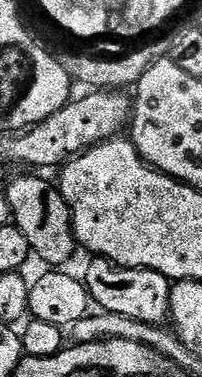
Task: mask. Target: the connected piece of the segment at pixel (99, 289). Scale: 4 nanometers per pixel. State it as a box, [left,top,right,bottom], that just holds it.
[82,256,173,327]

